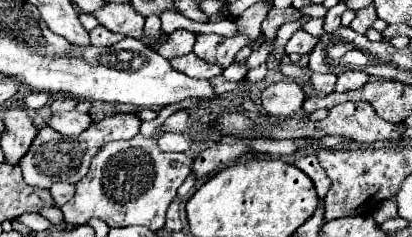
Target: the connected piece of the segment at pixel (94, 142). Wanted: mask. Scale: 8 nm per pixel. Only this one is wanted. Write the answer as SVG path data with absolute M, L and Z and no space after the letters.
M116 114L116 116L110 116L110 118L104 118L100 122L90 124L90 128L86 128L76 138L66 138L66 136L58 134L56 130L52 130L50 126L44 126L36 134L28 154L20 162L24 180L30 186L38 186L38 188L50 188L58 180L76 184L78 180L82 180L86 176L90 160L102 144L106 144L110 140L128 140L128 138L132 138L134 134L140 132L140 124L142 124L142 120L140 120L138 114Z

